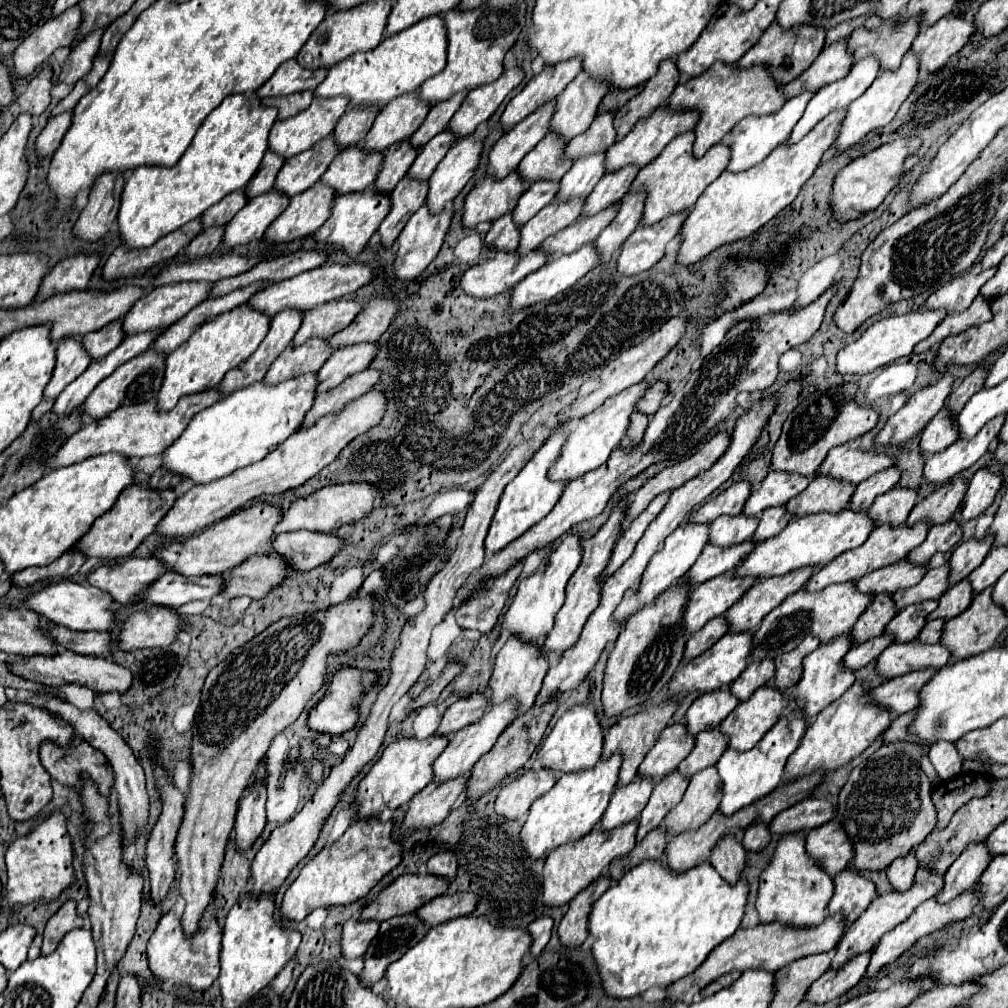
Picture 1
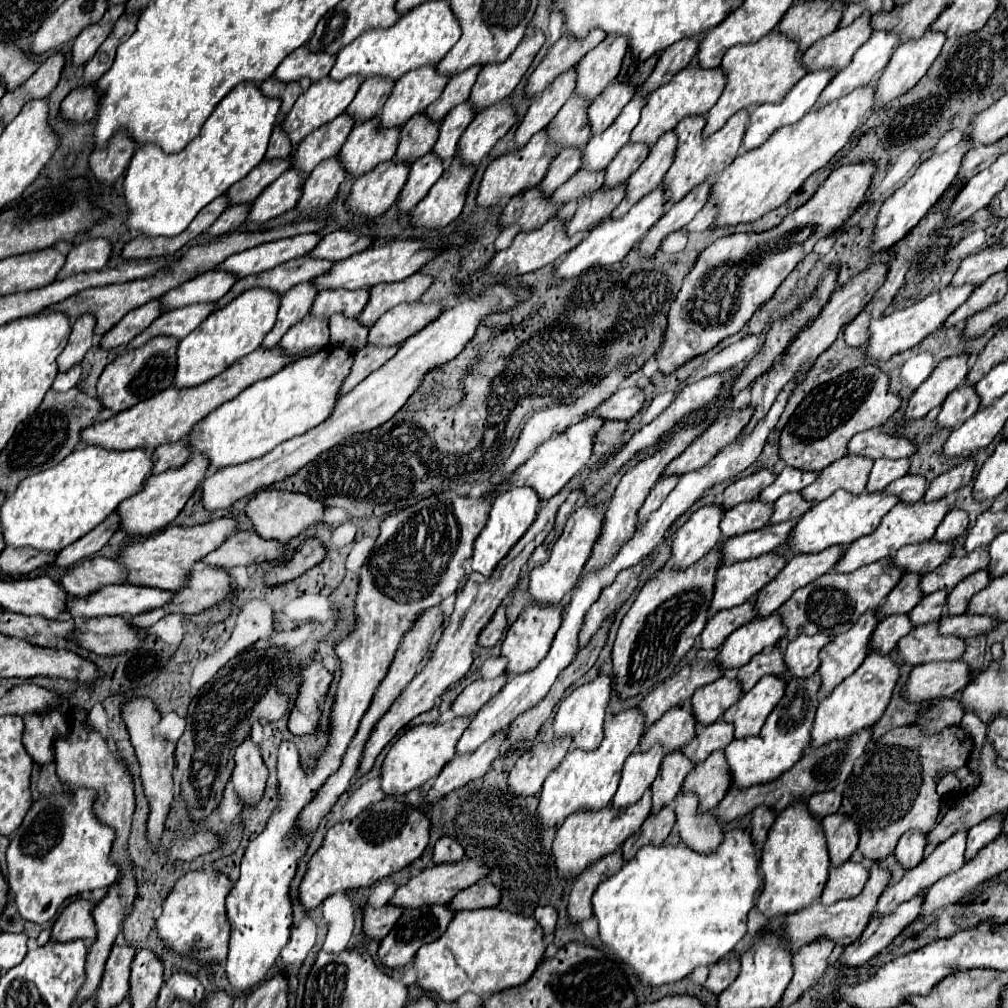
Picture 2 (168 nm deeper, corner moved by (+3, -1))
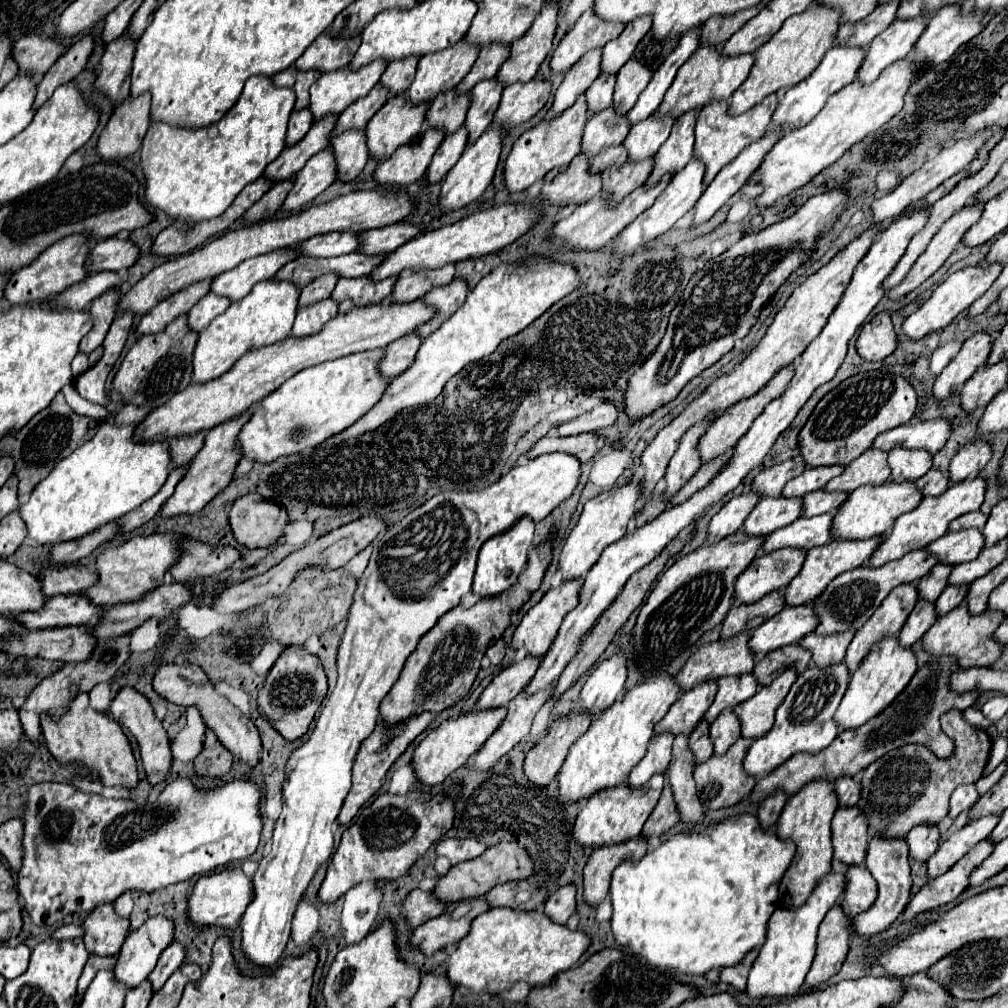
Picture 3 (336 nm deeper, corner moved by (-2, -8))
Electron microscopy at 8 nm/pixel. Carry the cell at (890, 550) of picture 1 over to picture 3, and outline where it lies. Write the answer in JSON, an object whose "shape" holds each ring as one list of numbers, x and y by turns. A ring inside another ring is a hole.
{"shape":[[974,478,974,480,964,480,960,484,950,486,944,494,940,496,928,496,922,500,922,504,918,508,914,508,914,512,906,512,906,516,900,516,892,528,890,534,884,536,884,540,878,544,878,548,872,552,872,556,868,558,868,566,884,566,890,560,898,560,904,554,912,552,912,550,920,550,926,544,938,540,940,536,946,534,948,524,968,512,974,512,980,508,982,500,984,500,984,490,986,484,982,478]]}

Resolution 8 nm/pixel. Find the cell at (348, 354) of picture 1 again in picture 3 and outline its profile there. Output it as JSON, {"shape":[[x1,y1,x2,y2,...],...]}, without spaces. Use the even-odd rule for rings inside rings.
{"shape":[[458,278,452,280,448,286,440,286,440,288,430,290,430,292,422,298,422,302,424,302,426,306,434,308,434,316,432,316,426,324,420,324,420,326,414,330,414,334,426,338,426,336,430,336,434,330,438,330,440,324,442,324,444,320,448,320,448,318,464,304,466,294,468,294,466,282,464,282,464,280,458,280]]}

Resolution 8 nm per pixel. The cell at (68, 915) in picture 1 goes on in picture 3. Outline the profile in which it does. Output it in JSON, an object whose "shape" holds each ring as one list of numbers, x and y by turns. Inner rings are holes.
{"shape":[[102,904,94,908,90,914,86,914,80,926,84,930,82,940,88,952,100,956,118,954,128,932,128,920,120,918,114,912,112,904]]}

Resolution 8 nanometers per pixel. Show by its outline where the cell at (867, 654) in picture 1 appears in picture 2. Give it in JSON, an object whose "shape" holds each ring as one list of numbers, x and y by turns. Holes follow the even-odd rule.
{"shape":[[891,615,891,617,885,617,873,637,871,637,871,651,873,649,881,649,881,653,889,653,893,651,893,647,899,643,901,637,905,637,909,631,913,629,911,621,909,621,909,615]]}

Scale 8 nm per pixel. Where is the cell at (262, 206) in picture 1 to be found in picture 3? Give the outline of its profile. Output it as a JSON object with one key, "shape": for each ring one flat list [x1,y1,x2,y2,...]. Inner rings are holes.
{"shape":[[324,148,316,156,312,156,306,166,296,174,292,192,286,196,282,210,284,212,296,212,304,204,312,202,318,194,322,194,334,180,334,152,332,148]]}

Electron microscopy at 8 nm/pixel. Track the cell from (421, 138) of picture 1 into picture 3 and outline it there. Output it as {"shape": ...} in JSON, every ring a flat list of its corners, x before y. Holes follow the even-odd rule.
{"shape":[[492,44,492,46,486,46,480,50,478,54,478,60,474,62,472,70,468,72,468,76,454,88,456,94,468,94,478,82,482,80,490,80,496,76,500,64,508,58,510,54,510,48,506,46,500,46,500,44]]}

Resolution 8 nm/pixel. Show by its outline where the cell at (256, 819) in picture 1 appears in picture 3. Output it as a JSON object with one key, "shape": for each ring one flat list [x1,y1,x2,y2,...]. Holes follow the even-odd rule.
{"shape":[[162,662,156,676,154,676,154,690,164,696,166,700,180,704,180,706,188,706,188,704,196,704,200,708,200,714,204,718,204,722,216,732,218,740,246,766,254,768,260,762,260,752,262,752,262,742,260,742,260,734,254,726,254,722,244,716,234,704,228,702,228,698,224,698,222,694,218,694,212,684,208,682,206,674,194,666,194,664,174,664,174,662]]}

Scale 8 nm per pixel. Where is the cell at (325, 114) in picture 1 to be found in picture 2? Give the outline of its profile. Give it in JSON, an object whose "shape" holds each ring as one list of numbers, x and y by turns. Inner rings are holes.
{"shape":[[357,75,357,77,347,77,343,81,331,81,331,77,323,77,321,81,315,81,311,83,311,87,295,101,293,109,287,113,287,117,283,119,283,129,285,133,289,135,291,143,293,145,299,145,301,139,305,135,309,135,311,131,315,131,317,127,333,121,337,115,341,115,349,103,353,101,355,93,359,91,359,85,363,83,363,77]]}

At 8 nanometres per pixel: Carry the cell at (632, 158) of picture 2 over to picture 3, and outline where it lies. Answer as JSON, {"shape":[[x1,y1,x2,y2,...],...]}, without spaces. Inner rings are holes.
{"shape":[[646,118,644,122,638,122,630,128,626,140,622,146,628,150,628,162,642,162,646,158,652,158,658,148,666,142,670,136,674,120,672,118]]}

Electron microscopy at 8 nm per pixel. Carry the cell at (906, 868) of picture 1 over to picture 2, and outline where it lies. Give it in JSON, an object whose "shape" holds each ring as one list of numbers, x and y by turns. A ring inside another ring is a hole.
{"shape":[[911,829,907,833,901,835,897,847,895,847,895,855,899,859,899,863,905,867,905,869,913,869,921,863,923,859,923,851,925,851,925,845,927,845,927,835,917,831,917,829]]}

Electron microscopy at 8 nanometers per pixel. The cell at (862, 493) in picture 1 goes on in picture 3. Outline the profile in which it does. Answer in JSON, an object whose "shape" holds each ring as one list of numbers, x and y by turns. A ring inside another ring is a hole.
{"shape":[[894,448,888,454,888,464,890,464,890,482,910,482,910,480,918,480,922,474,928,472,928,468,932,466,932,456,926,450,904,450,904,448]]}

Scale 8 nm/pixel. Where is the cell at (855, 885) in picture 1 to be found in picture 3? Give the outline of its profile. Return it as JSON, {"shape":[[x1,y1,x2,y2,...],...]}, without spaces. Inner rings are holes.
{"shape":[[848,866,844,878,846,882,840,896,840,908,846,910,846,916,856,916,868,910,878,896,876,880,868,872,868,868]]}

